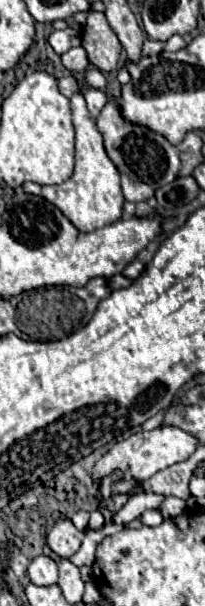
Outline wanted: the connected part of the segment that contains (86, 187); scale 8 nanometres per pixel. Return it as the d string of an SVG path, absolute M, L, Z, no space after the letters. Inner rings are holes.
M77 91L71 97L71 111L73 111L73 125L75 125L75 173L71 179L63 181L61 185L43 187L43 197L49 203L53 203L57 209L61 209L61 213L77 229L93 231L119 221L125 199L119 185L119 171L115 169L113 161L105 153L103 137L97 131L93 117L89 115L83 93Z

